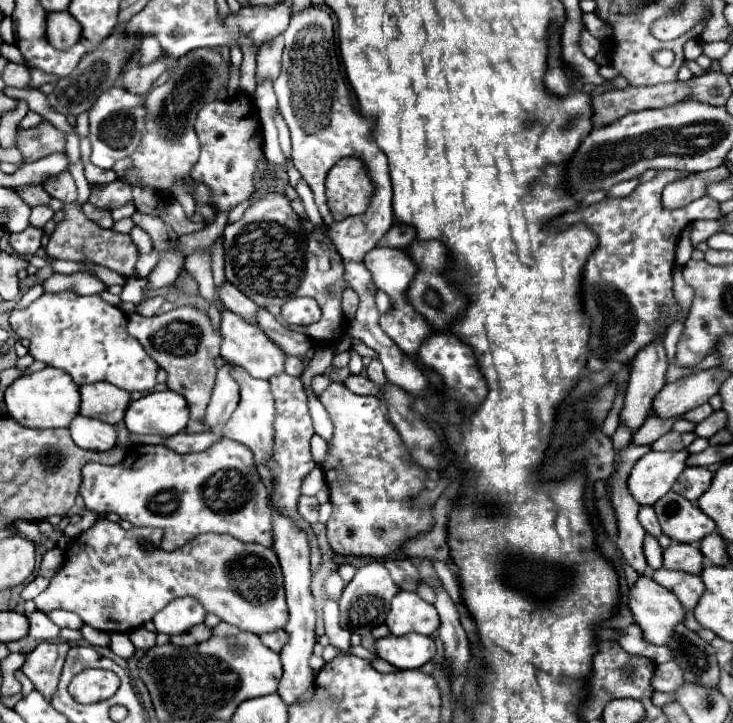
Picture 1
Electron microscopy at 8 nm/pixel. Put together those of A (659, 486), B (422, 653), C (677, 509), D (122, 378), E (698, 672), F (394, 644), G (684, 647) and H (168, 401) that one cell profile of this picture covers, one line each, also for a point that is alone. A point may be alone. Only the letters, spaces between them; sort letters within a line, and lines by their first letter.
A
B F
C
D
E G
H

